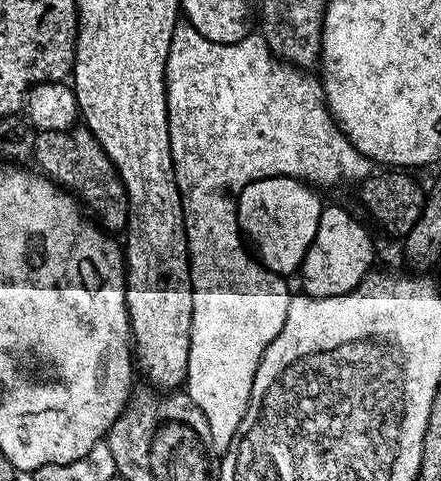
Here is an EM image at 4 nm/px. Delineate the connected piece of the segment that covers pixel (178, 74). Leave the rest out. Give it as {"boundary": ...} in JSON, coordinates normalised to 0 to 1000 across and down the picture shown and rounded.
{"boundary":[[[408,46],[395,56],[390,71],[390,96],[381,104],[381,129],[376,131],[376,210],[381,212],[381,279],[390,304],[390,337],[395,339],[395,374],[413,405],[413,435],[422,455],[422,505],[431,511],[431,597],[438,603],[438,653],[435,694],[429,715],[429,769],[420,796],[422,819],[447,842],[449,850],[465,861],[465,873],[476,881],[481,923],[485,940],[494,948],[510,946],[528,925],[542,890],[551,884],[558,848],[574,821],[576,784],[587,775],[594,740],[605,719],[615,715],[642,686],[644,669],[651,667],[651,649],[658,642],[664,617],[651,588],[655,584],[617,563],[603,551],[590,547],[558,528],[549,518],[551,493],[540,472],[540,405],[583,374],[615,370],[673,370],[678,376],[705,374],[712,383],[757,383],[773,366],[785,374],[816,378],[841,364],[844,337],[832,324],[819,320],[796,299],[796,291],[776,274],[766,256],[757,252],[757,239],[739,222],[739,198],[730,193],[730,179],[719,156],[696,154],[687,143],[669,141],[664,133],[651,133],[630,123],[612,106],[603,83],[590,71],[569,71],[549,81],[546,91],[492,91],[463,71],[454,71],[433,50]]]}

